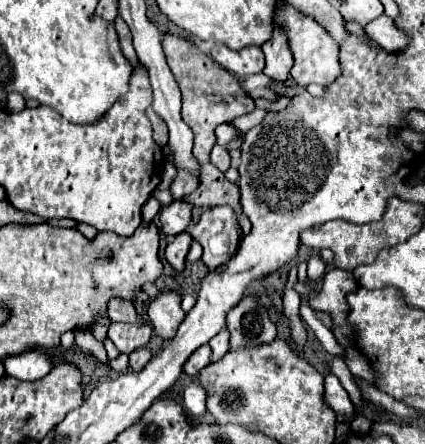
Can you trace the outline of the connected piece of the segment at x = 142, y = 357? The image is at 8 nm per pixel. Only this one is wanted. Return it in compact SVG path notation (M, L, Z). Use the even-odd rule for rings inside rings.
M147 347L135 349L135 351L129 355L129 365L131 365L133 371L141 371L149 361L151 361L151 351L149 351Z

